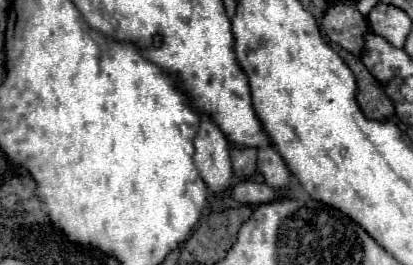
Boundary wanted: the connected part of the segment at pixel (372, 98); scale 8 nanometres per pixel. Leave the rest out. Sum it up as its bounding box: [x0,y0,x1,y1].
[338,49,393,121]

